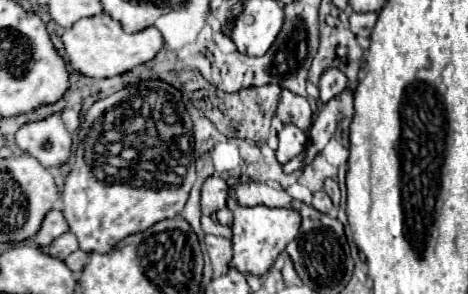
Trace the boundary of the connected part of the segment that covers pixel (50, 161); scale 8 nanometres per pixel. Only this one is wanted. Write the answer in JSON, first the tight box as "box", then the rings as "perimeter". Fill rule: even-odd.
{"box":[16,115,72,167],"perimeter":[[[58,115],[18,129],[16,145],[36,157],[44,167],[60,167],[70,157],[72,139]]]}

